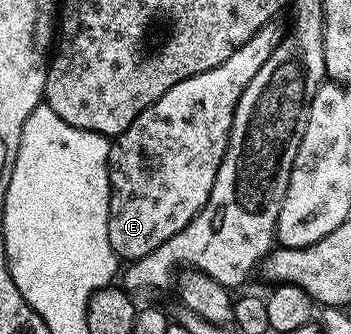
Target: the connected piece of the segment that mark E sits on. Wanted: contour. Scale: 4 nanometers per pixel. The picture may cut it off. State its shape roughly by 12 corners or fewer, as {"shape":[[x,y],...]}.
{"shape":[[283,30],[179,80],[109,147],[111,248],[207,204],[239,96]]}

